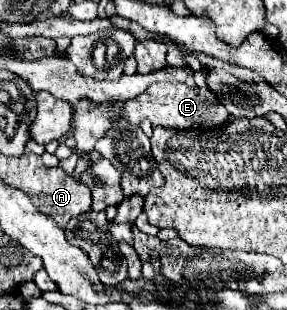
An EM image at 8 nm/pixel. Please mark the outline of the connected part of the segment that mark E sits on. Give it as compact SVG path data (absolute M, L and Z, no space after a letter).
M157 82L151 84L141 96L131 98L123 104L125 118L137 126L139 118L149 118L153 126L163 128L181 128L181 130L215 130L227 124L229 112L223 108L223 104L217 104L219 98L211 94L207 86L187 86L181 82Z

